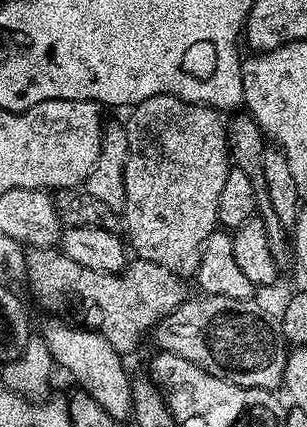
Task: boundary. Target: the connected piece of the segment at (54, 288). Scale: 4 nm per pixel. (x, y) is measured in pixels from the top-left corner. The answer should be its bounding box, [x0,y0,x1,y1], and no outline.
[24,247,188,353]

